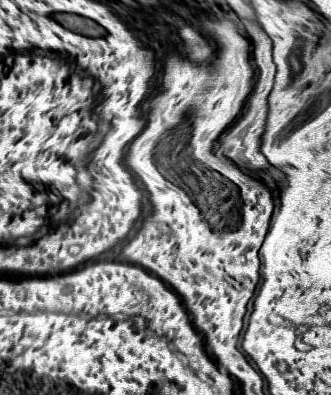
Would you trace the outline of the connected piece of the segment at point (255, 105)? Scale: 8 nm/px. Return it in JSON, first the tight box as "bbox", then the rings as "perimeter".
{"bbox":[220,19,276,173],"perimeter":[[[242,19],[244,25],[246,25],[246,31],[254,43],[254,59],[256,59],[256,65],[258,65],[258,81],[254,85],[254,91],[250,93],[248,101],[246,101],[246,109],[244,109],[244,115],[238,119],[236,125],[232,125],[220,139],[220,151],[222,155],[232,161],[236,167],[252,173],[252,171],[266,171],[268,169],[268,161],[266,157],[260,153],[260,137],[262,137],[262,131],[264,131],[264,123],[266,123],[266,109],[268,109],[268,93],[272,89],[272,83],[274,83],[274,73],[276,73],[276,67],[274,67],[274,61],[272,61],[272,43],[268,39],[268,35],[252,21],[246,21]]]}

